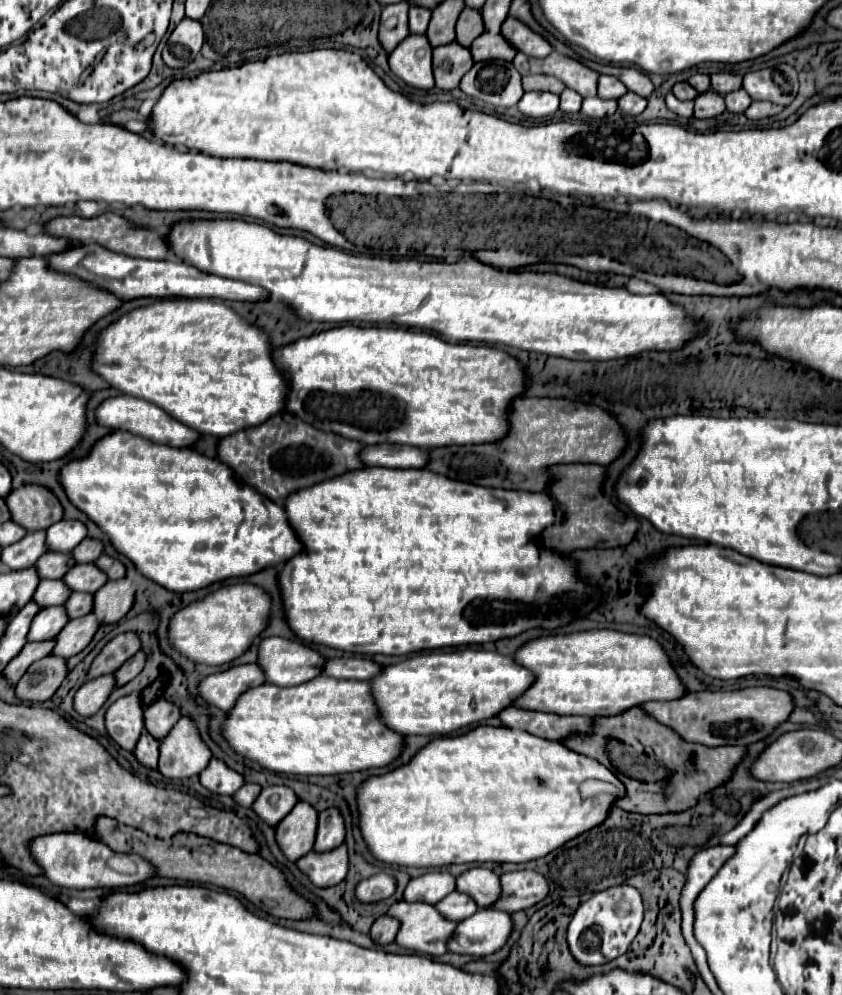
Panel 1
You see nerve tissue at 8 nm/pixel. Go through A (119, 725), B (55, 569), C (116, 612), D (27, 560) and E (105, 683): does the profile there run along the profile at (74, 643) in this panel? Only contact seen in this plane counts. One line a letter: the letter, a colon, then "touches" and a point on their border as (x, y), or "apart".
A: apart
B: apart
C: touches (97, 616)
D: apart
E: apart

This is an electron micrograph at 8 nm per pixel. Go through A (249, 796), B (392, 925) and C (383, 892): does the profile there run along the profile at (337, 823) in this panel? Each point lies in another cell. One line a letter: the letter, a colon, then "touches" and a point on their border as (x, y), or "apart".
A: apart
B: apart
C: apart

